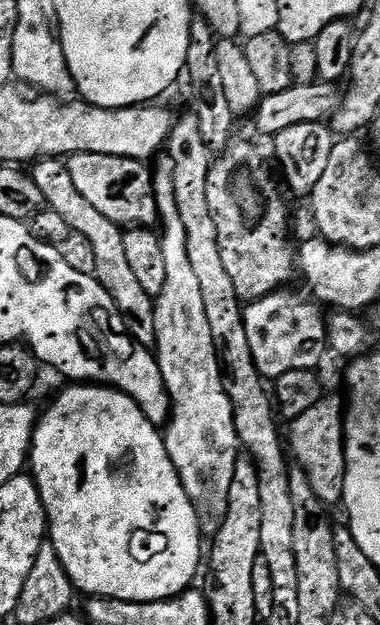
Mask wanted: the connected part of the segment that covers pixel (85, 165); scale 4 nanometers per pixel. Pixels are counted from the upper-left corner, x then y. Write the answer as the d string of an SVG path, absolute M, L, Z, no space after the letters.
M84 153L69 156L68 166L76 189L99 213L104 213L108 221L117 223L123 229L154 229L159 226L154 176L143 160L108 157L104 153Z

